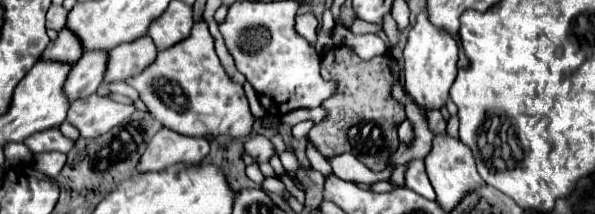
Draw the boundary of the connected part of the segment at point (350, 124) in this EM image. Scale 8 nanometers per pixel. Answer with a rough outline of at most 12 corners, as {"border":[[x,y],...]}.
{"border":[[347,48],[321,60],[339,84],[307,136],[325,158],[353,152],[375,172],[407,118],[391,56]]}

